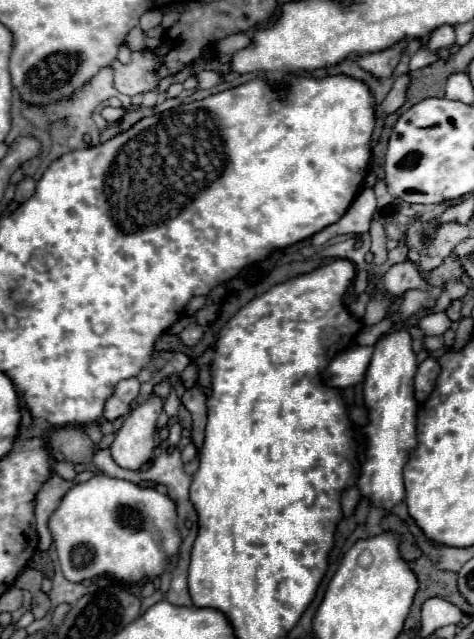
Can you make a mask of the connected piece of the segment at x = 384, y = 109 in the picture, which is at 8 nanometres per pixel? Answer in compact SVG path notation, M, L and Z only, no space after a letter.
M409 75L397 77L397 79L395 79L395 85L393 85L393 89L389 91L389 95L385 97L385 101L383 101L381 105L377 105L375 117L395 113L395 111L405 103L405 91L407 91L407 85L409 85Z

